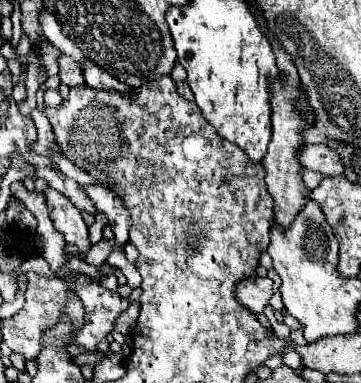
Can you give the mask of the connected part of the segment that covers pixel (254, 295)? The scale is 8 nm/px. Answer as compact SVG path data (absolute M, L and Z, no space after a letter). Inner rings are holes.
M249 277L237 285L237 299L253 313L261 313L273 297L273 281L269 277Z

